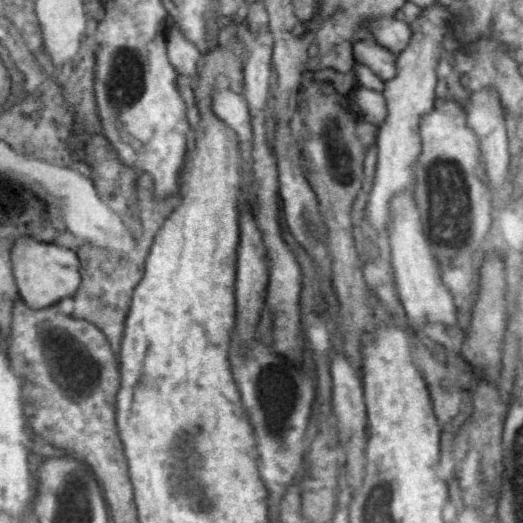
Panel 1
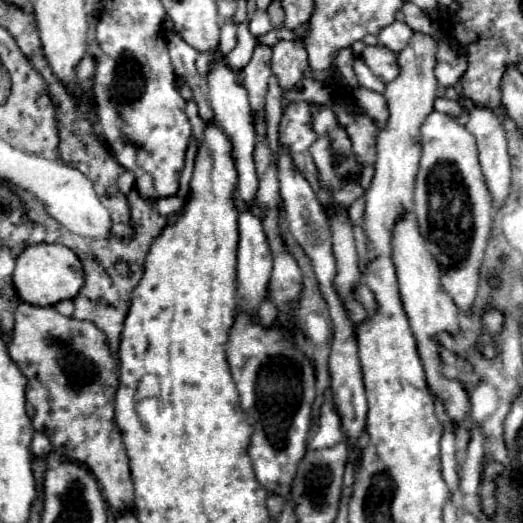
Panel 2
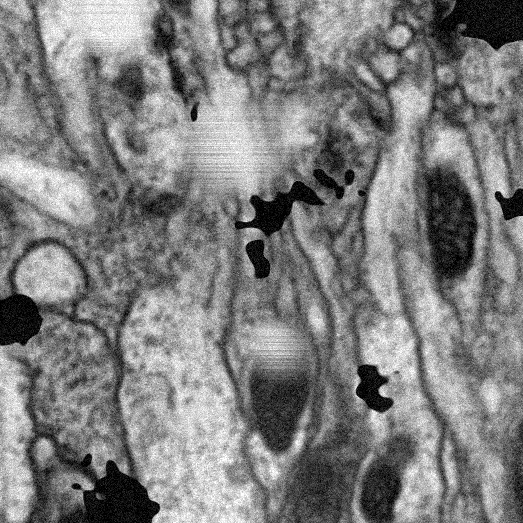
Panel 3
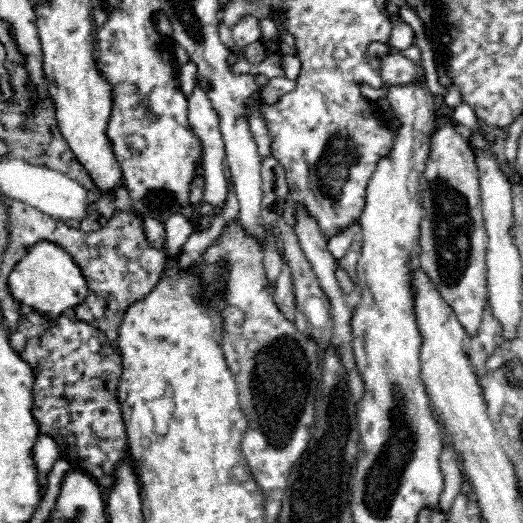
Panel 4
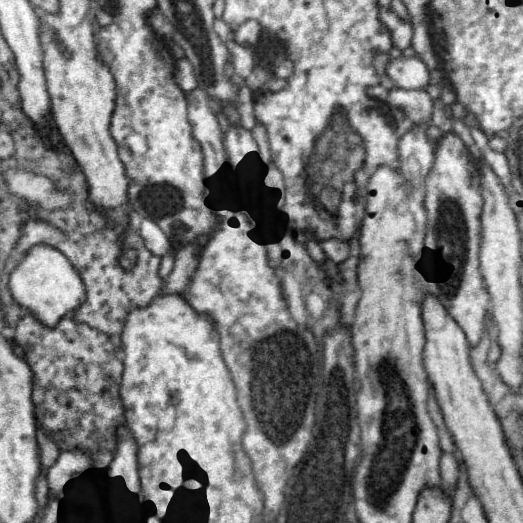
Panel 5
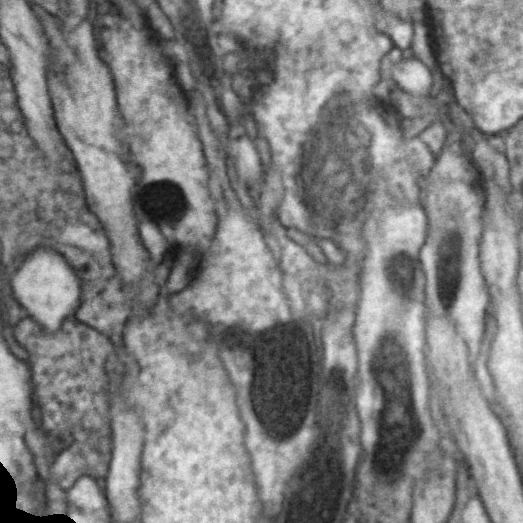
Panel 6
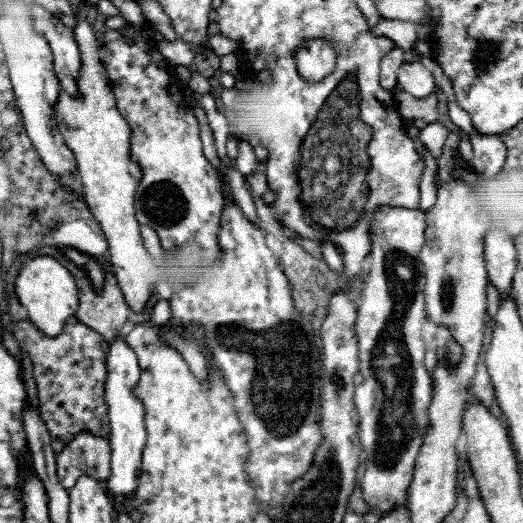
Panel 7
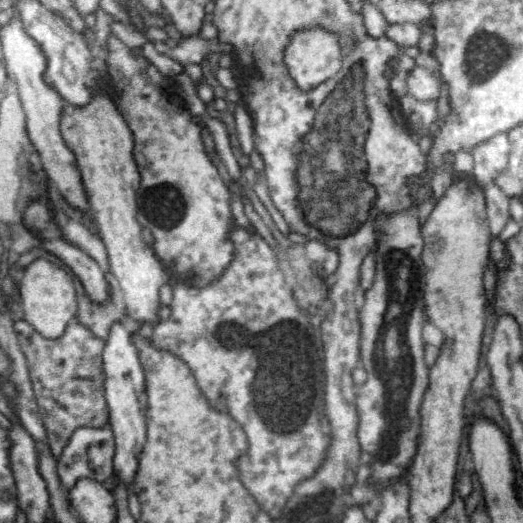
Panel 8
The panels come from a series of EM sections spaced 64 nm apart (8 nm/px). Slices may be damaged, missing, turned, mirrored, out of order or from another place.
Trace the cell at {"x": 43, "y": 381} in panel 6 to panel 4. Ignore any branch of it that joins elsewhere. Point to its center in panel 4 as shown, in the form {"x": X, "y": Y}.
{"x": 77, "y": 383}

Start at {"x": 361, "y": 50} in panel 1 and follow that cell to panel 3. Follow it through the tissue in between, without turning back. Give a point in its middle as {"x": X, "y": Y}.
{"x": 389, "y": 66}

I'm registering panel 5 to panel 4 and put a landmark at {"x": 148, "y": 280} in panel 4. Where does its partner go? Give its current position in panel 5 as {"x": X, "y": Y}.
{"x": 148, "y": 280}

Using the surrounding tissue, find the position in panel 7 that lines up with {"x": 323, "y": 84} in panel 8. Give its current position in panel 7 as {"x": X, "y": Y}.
{"x": 323, "y": 84}

